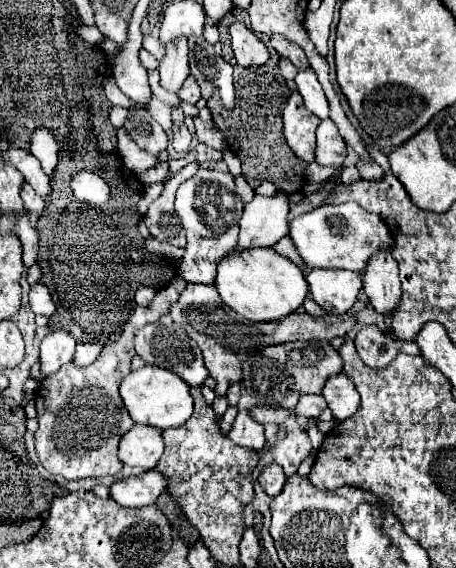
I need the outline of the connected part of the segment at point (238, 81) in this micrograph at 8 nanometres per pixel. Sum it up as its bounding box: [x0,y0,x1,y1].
[210,50,306,192]

